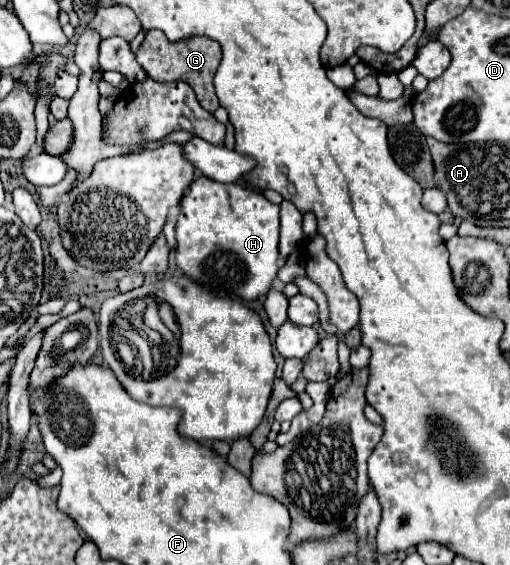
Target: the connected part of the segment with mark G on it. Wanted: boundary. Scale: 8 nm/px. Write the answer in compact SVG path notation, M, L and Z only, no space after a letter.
M148 30L142 44L138 46L138 52L136 52L138 64L146 70L146 74L152 80L156 80L156 82L182 80L182 82L190 84L190 88L198 96L198 102L208 112L216 112L218 106L220 106L216 92L214 92L214 84L212 84L214 74L216 74L218 64L220 64L220 56L222 56L220 44L206 38L206 36L194 36L194 38L180 40L180 42L168 42L164 32L160 32L160 30Z

